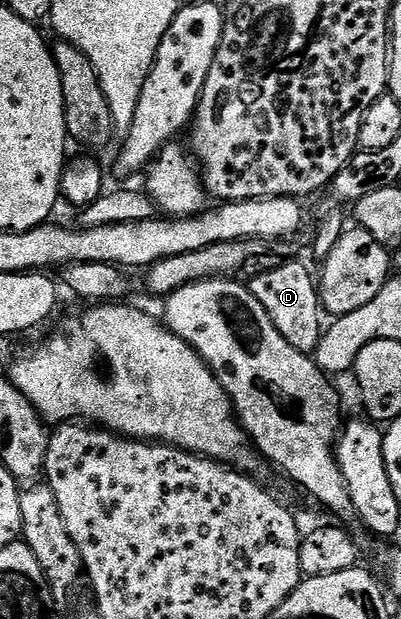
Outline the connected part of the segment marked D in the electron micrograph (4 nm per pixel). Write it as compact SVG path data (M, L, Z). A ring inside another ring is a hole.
M284 261L280 266L261 270L250 282L250 290L254 298L266 309L270 321L274 321L274 329L294 345L303 355L312 355L320 345L322 326L322 304L317 280L297 261Z

